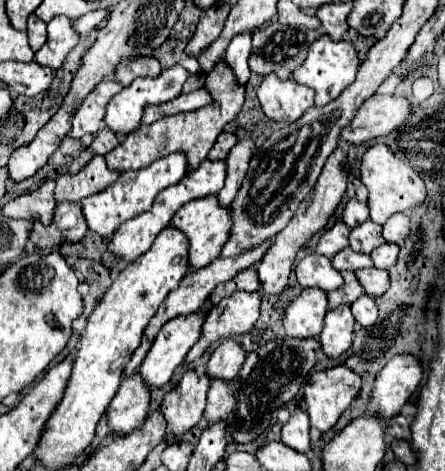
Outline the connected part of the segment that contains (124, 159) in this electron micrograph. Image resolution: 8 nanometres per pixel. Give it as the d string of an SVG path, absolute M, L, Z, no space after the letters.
M220 58L216 62L216 66L206 74L204 88L212 96L212 102L208 106L202 106L194 112L180 112L174 116L166 116L150 126L140 126L138 130L130 132L120 146L116 146L110 154L106 154L106 162L108 162L110 170L124 172L124 170L146 168L150 162L154 162L162 156L168 156L176 150L186 152L186 156L190 158L188 170L194 170L194 166L198 166L202 160L206 160L206 156L208 156L210 148L214 146L216 138L220 136L224 124L234 120L238 116L238 112L242 110L246 86L236 80L232 68L226 64L224 58Z

